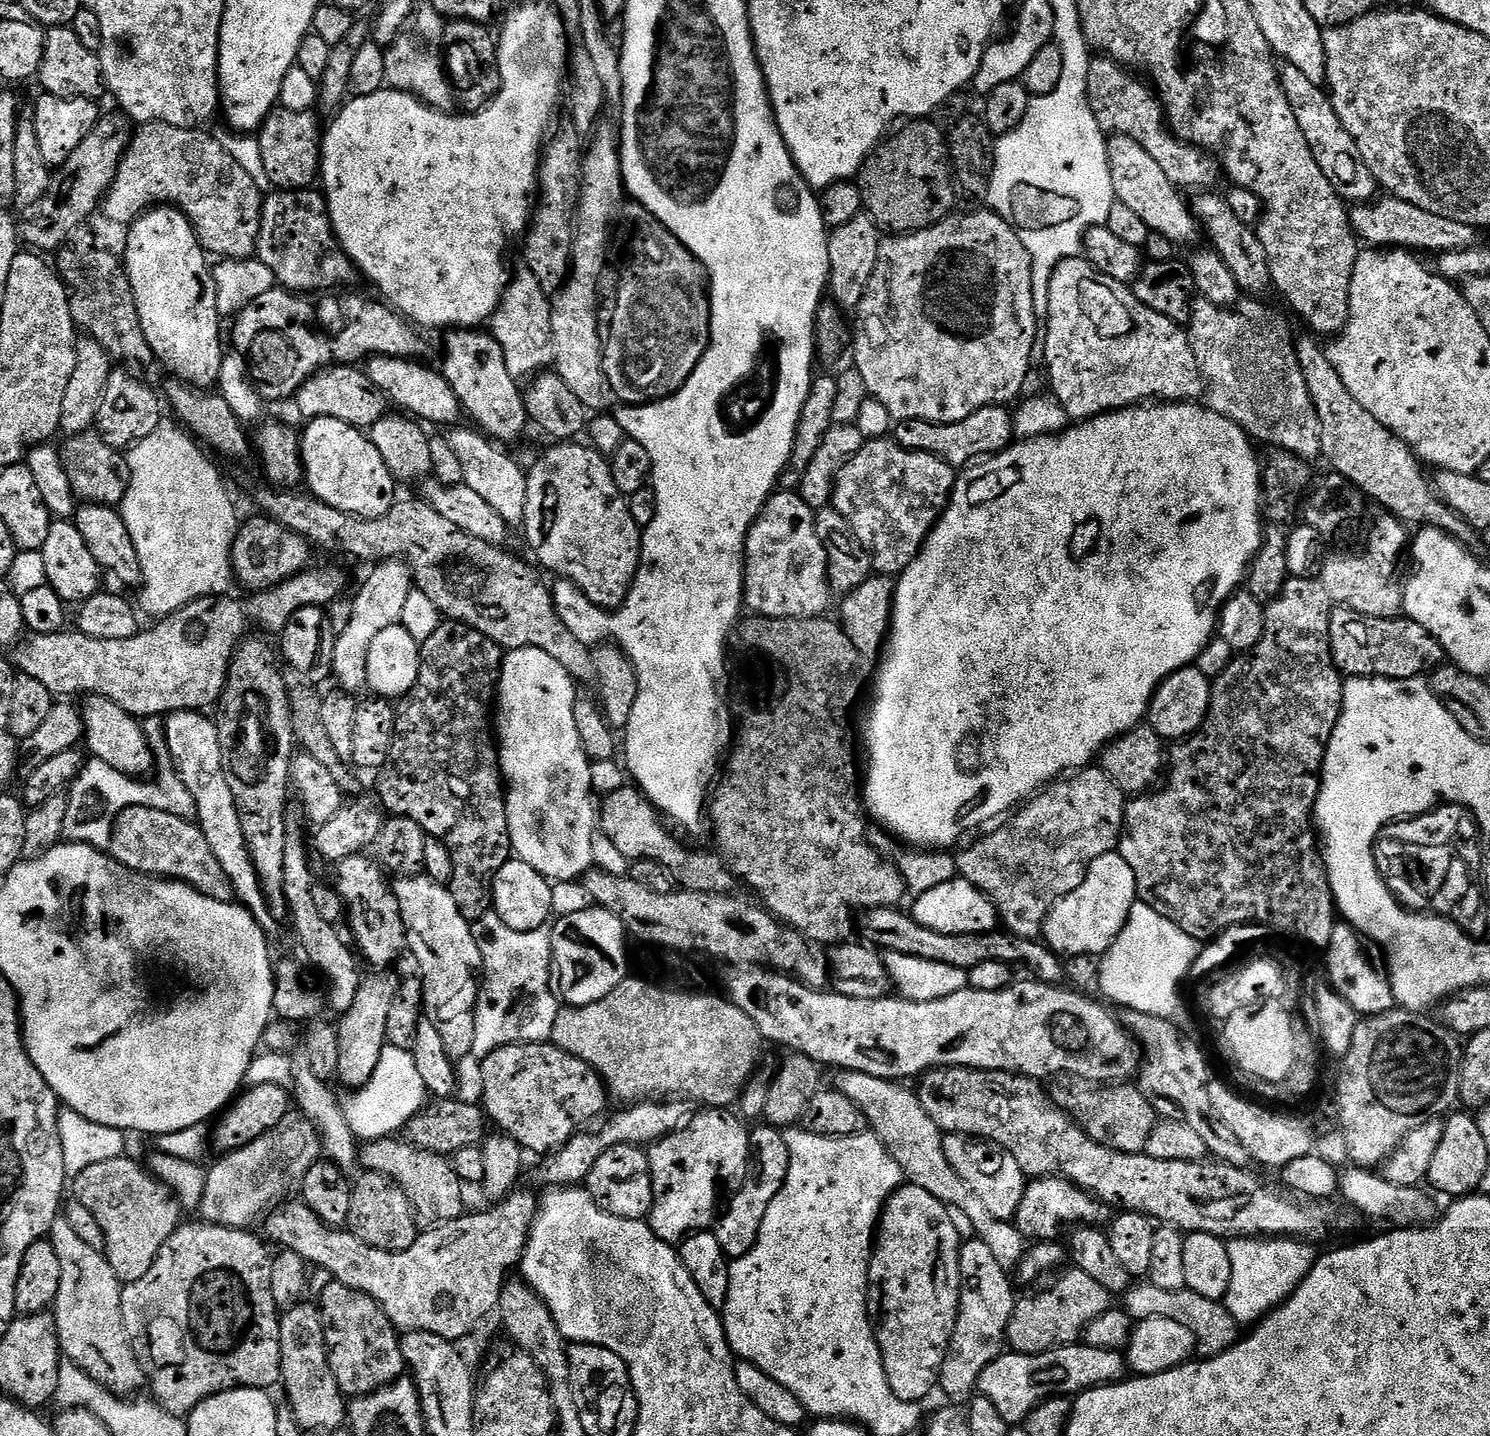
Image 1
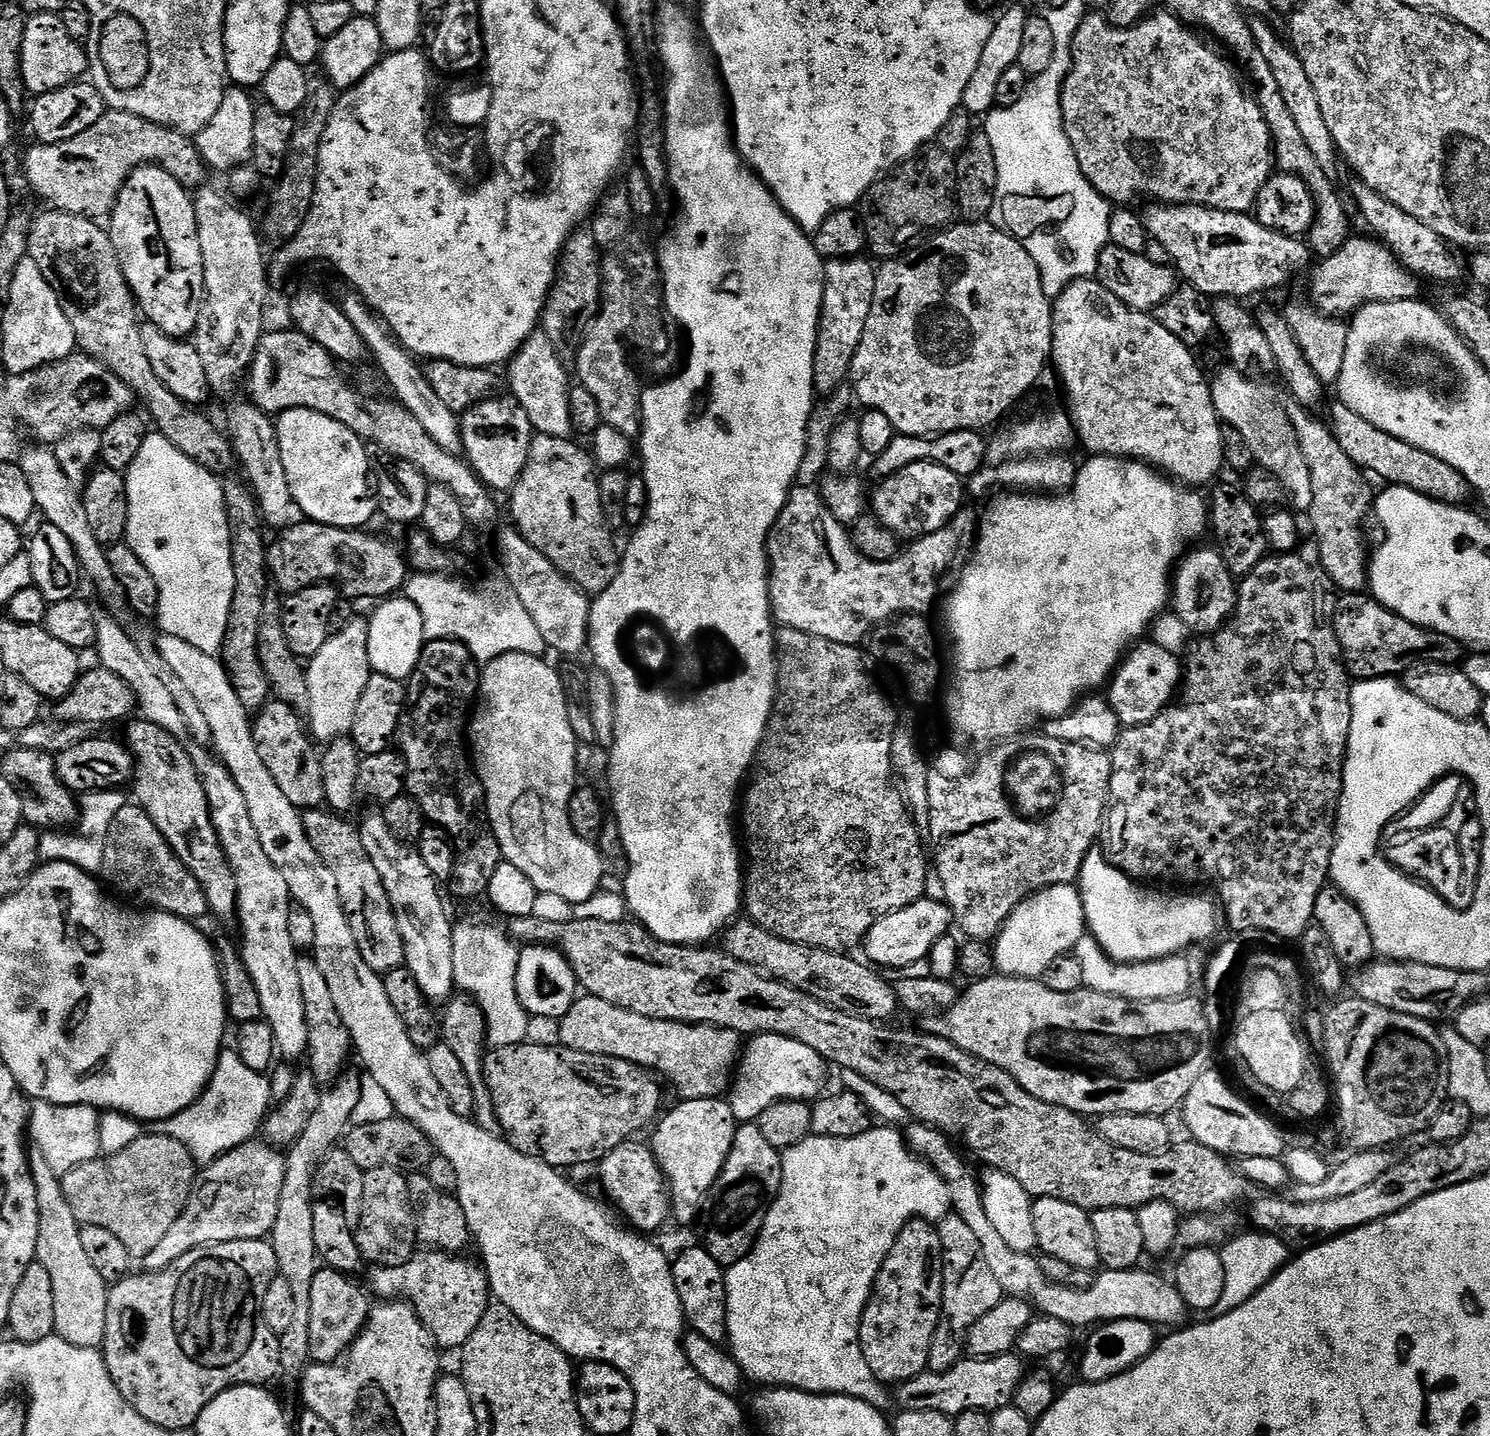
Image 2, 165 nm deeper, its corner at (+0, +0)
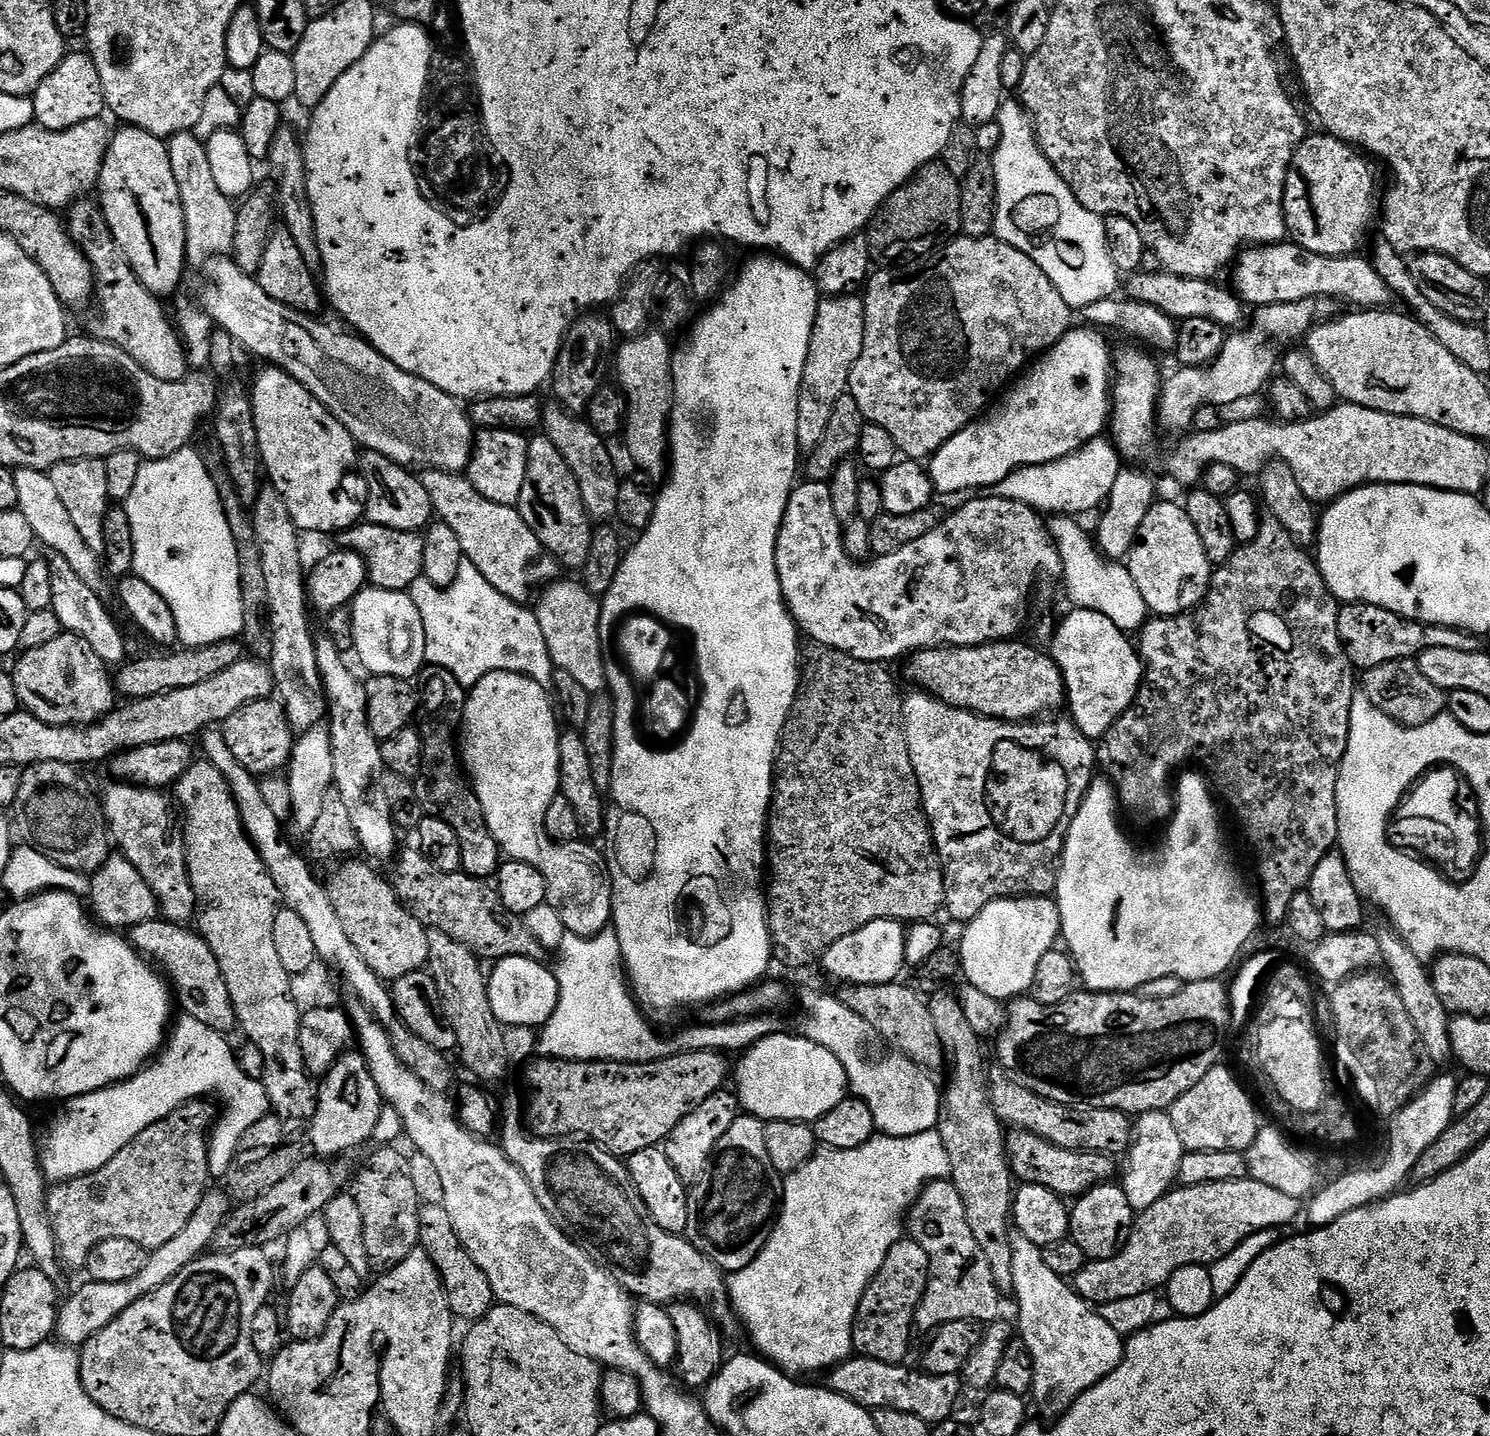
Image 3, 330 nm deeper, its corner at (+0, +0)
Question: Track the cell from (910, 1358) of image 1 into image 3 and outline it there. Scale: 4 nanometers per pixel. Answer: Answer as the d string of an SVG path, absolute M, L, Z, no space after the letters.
M901 1238L886 1254L882 1270L866 1286L852 1327L852 1346L859 1355L878 1362L903 1365L914 1337L916 1311L928 1285L926 1250L910 1238Z

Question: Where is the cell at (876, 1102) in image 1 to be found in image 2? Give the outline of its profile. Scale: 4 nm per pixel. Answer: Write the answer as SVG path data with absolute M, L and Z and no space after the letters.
M912 1122L907 1125L906 1139L909 1148L946 1182L952 1199L952 1212L962 1218L962 1222L966 1222L966 1226L970 1226L970 1231L978 1237L978 1242L982 1242L982 1254L986 1254L986 1262L998 1286L1002 1286L1005 1297L1026 1300L1039 1315L1058 1318L1058 1322L1066 1322L1073 1330L1091 1329L1119 1320L1137 1320L1153 1326L1180 1326L1187 1321L1184 1319L1190 1316L1190 1310L1175 1283L1171 1279L1163 1280L1156 1272L1143 1272L1140 1266L1130 1270L1101 1271L1089 1288L1068 1288L1065 1284L1051 1283L1033 1253L1010 1250L1010 1246L994 1231L980 1197L981 1181L972 1178L959 1154L952 1149L953 1141L945 1133L931 1124Z

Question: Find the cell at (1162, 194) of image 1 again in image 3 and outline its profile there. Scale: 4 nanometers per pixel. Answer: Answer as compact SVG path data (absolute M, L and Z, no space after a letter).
M1291 242L1249 246L1234 261L1231 269L1234 291L1248 306L1278 306L1286 302L1302 302L1311 296L1331 296L1360 310L1384 310L1394 300L1390 286L1363 255L1323 256Z

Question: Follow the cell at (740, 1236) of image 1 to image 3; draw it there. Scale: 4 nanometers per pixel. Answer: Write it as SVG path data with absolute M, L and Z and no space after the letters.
M737 1114L734 1122L730 1122L730 1130L718 1138L718 1146L714 1146L712 1157L704 1167L699 1180L691 1185L688 1193L688 1231L686 1238L710 1262L714 1262L720 1271L731 1274L750 1266L754 1258L766 1246L768 1236L772 1232L774 1217L782 1200L782 1180L770 1162L770 1154L766 1154L765 1121L756 1116Z

